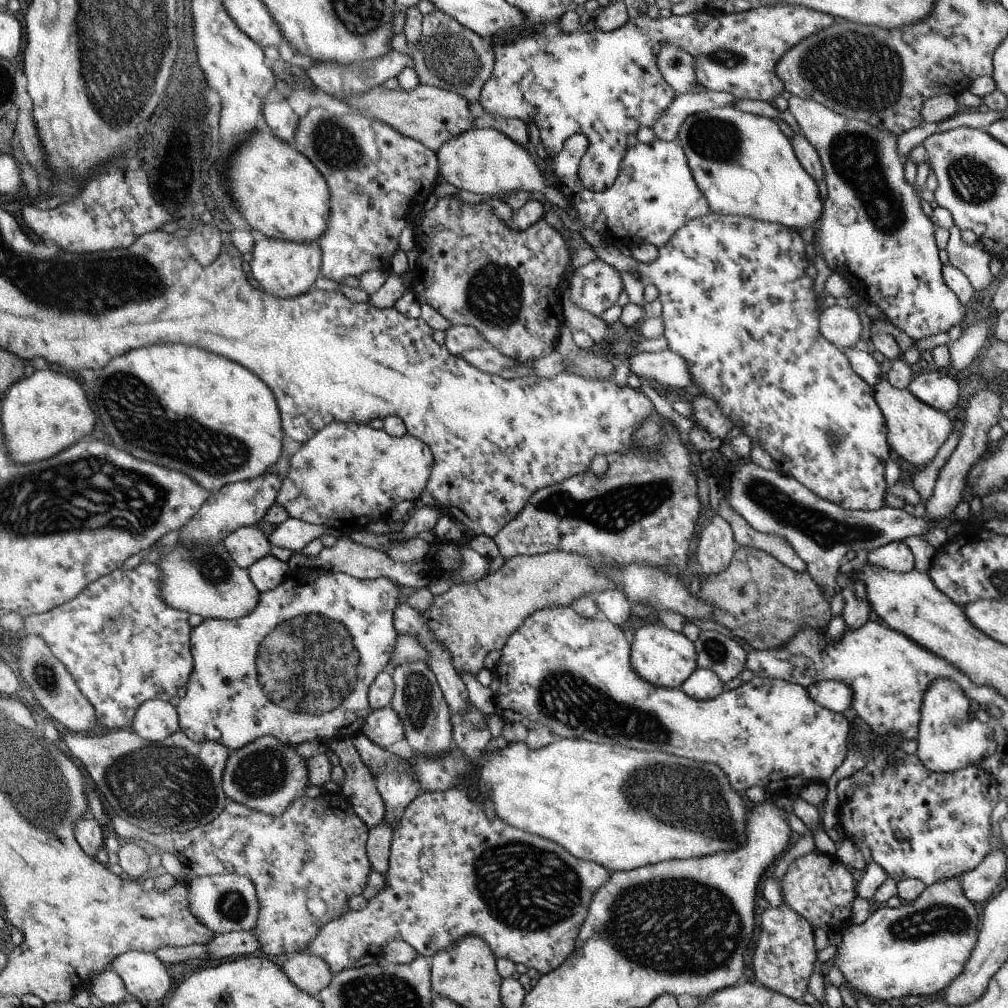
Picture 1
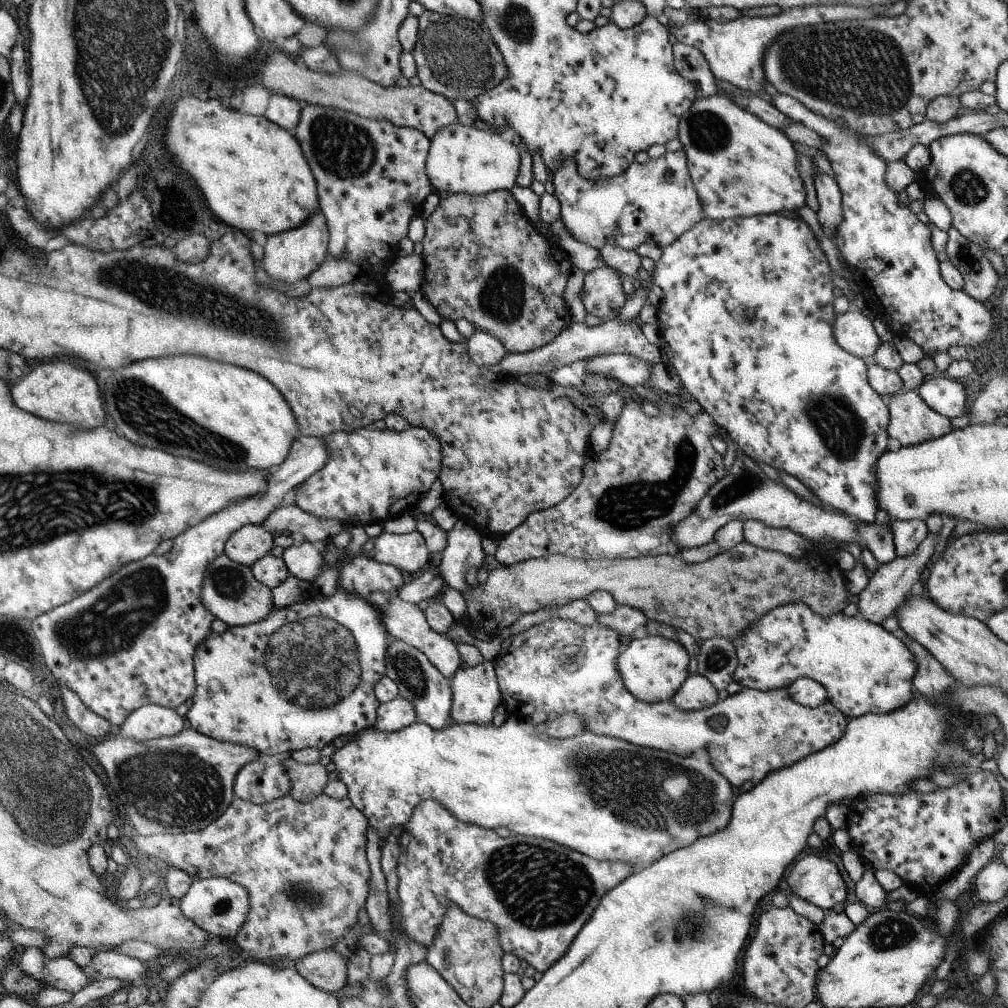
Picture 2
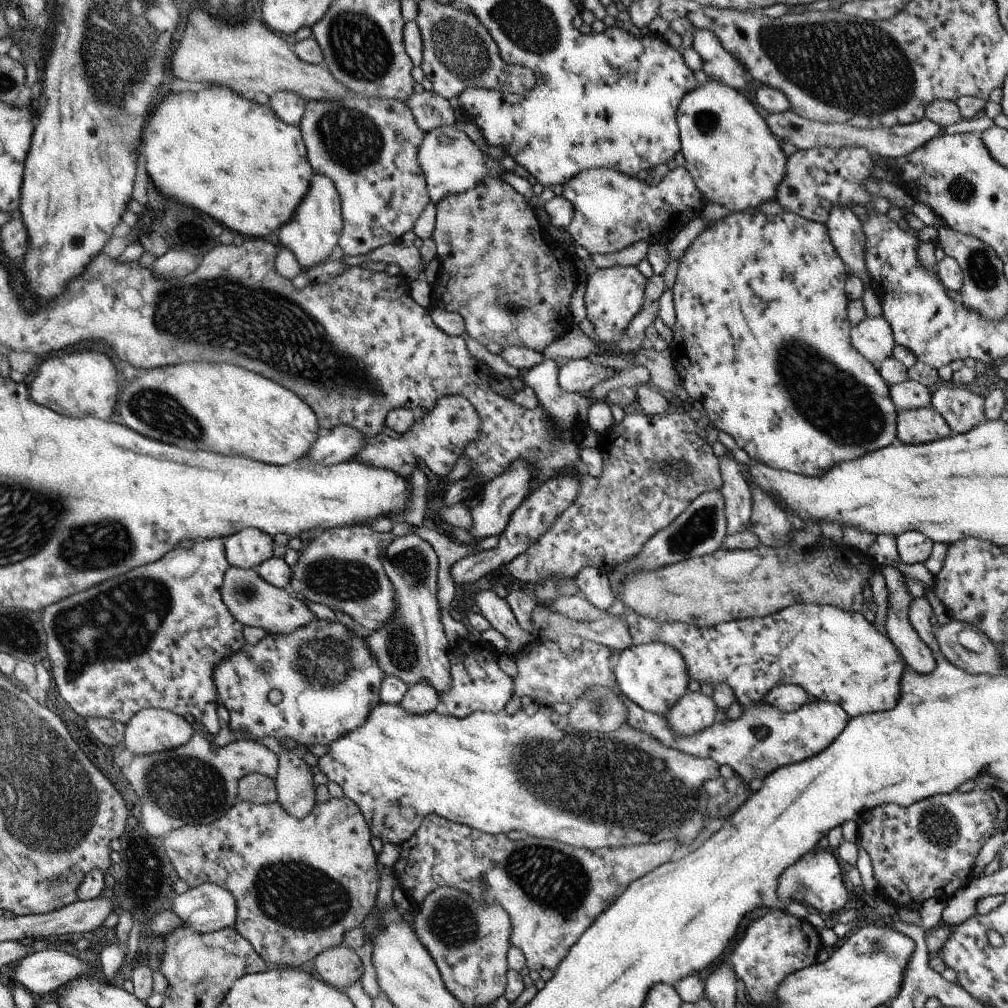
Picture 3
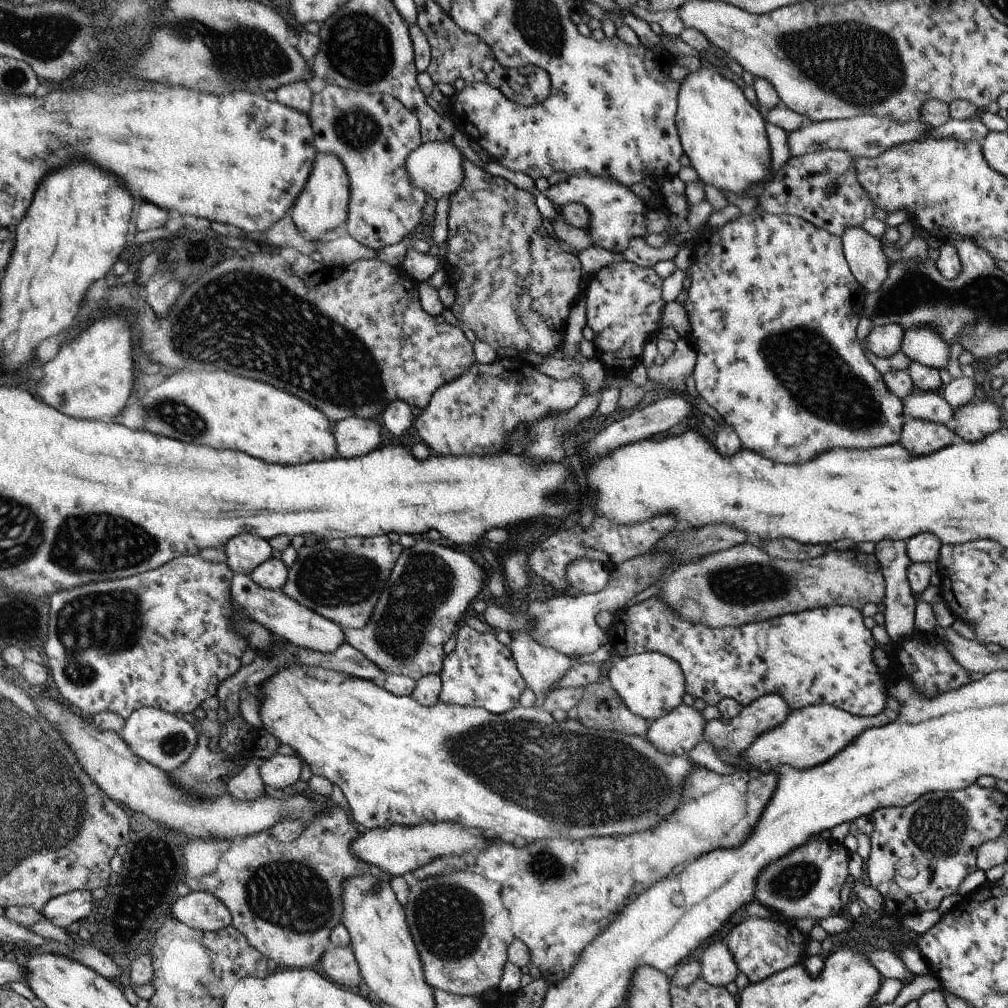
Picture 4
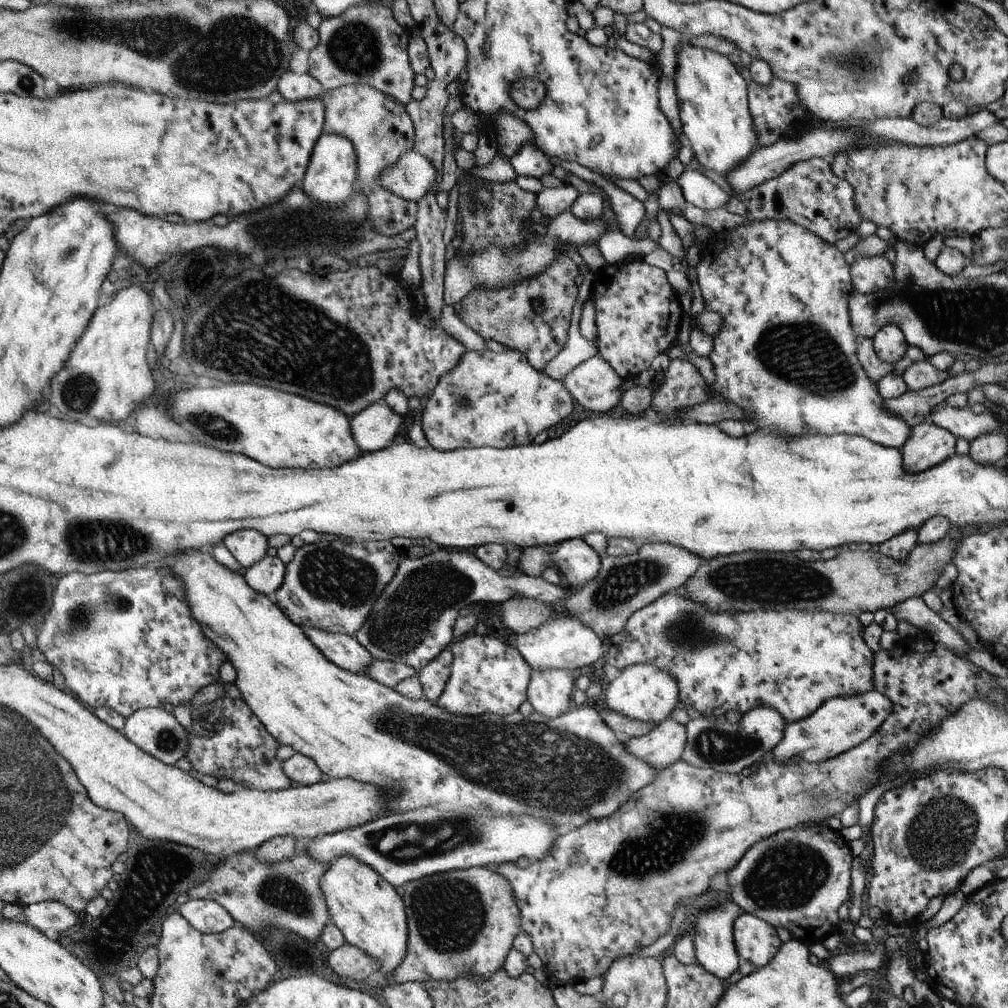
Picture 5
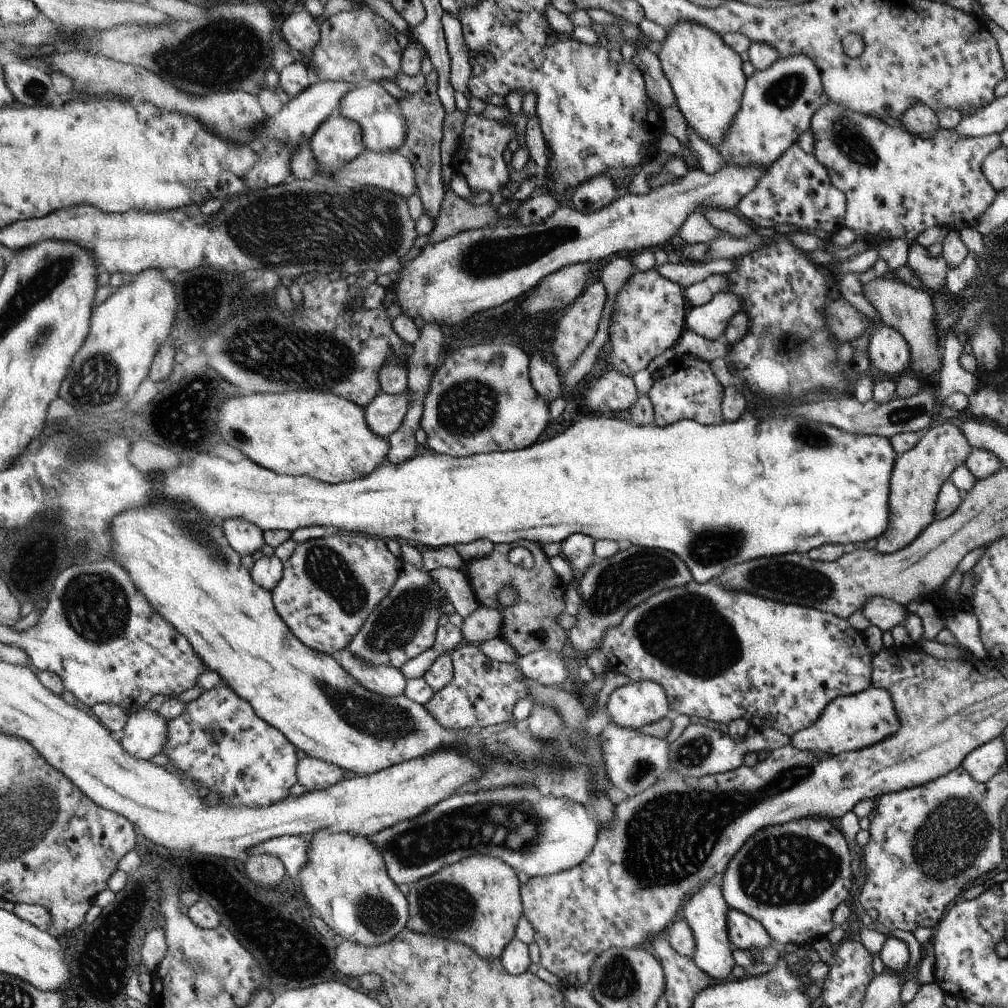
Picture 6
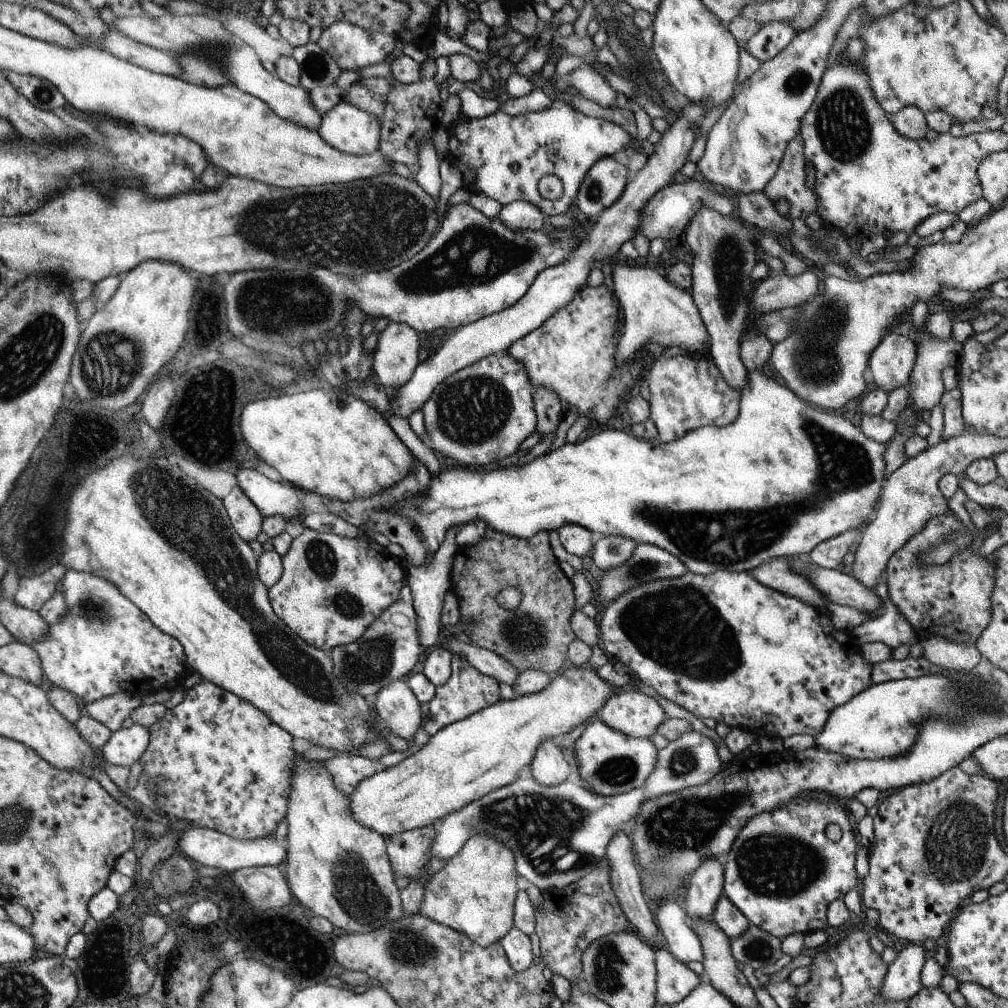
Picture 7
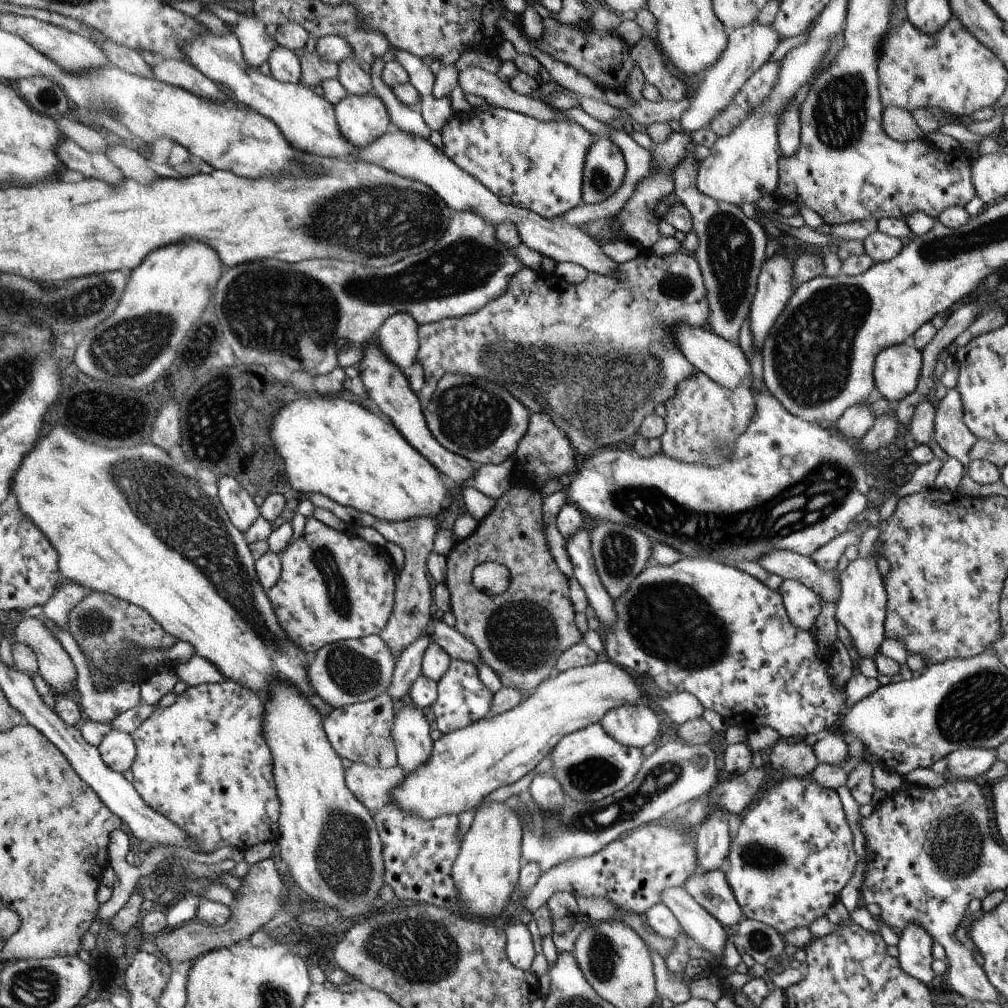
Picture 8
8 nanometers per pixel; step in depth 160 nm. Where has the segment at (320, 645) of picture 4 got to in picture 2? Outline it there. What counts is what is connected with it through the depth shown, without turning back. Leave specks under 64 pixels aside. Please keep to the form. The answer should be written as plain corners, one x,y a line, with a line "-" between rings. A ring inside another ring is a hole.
225,554
220,555
210,563
205,584
203,585
203,603
222,622
230,627
243,627
260,623
273,612
274,601
272,589
253,575
253,569
230,560

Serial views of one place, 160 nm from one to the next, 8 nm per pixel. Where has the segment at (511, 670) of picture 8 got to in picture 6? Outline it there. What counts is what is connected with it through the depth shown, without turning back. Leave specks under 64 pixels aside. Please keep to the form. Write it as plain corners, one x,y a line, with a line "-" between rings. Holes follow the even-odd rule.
518,541
496,544
490,554
464,562
464,568
480,606
498,609
501,612
503,623
500,638
516,650
518,658
536,651
551,650
560,653
567,649
568,632
557,621
558,617
565,612
566,583
552,568
539,542
-
517,546
523,546
532,553
534,567
530,570
513,564
508,559
508,552
-
505,584
512,584
520,598
517,604
509,608
504,608
497,602
498,591

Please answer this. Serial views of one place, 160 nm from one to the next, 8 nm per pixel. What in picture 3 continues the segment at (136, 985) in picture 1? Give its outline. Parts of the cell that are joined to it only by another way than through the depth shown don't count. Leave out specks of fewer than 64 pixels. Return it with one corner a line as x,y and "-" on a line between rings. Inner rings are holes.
47,948
19,960
14,978
30,994
52,994
68,981
83,977
93,966
72,954

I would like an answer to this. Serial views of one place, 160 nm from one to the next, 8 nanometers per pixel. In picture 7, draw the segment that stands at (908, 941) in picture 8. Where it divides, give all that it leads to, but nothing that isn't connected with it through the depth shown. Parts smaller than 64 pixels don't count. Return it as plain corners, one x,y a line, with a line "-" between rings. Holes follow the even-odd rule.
900,944
895,960
889,964
881,995
891,1001
911,999
923,987
922,967
929,953
922,944

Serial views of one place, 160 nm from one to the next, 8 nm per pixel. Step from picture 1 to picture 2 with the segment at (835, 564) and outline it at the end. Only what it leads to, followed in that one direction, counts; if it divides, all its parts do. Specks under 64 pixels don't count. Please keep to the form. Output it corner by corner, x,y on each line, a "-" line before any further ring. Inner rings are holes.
736,451
736,457
730,472
705,494
697,507
676,527
673,528
671,539
679,548
679,552
684,548
698,548
715,540
715,534
724,527
727,522
734,519
747,521
754,519
762,521
769,527
787,528
806,537
812,545
816,545
815,550
823,552
825,555
834,555
840,550
840,542
858,542
862,548
867,546
871,550
875,559
882,565
892,562
896,557
895,542
890,527
886,525
864,524
855,520
850,515
838,514
834,508
819,508
810,502
800,499
798,495
786,487
784,484
776,484
769,479
762,469
757,466
750,457
742,451
-
836,540
837,546
834,549
821,547
824,541
832,542

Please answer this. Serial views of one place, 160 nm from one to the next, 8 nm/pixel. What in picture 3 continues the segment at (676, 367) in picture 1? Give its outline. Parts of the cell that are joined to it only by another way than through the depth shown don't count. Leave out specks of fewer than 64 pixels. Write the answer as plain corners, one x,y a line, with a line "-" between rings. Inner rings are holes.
572,359
560,366
559,385
567,393
583,393
596,387
616,370
593,364
588,359

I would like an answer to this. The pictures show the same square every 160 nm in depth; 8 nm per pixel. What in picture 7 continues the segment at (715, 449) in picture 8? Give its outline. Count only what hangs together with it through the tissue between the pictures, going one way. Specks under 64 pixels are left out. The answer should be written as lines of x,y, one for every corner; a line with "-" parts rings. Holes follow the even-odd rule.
688,355
666,356
652,362
645,376
650,389
651,420
659,432
658,441
670,443
697,428
731,425
739,413
741,390
731,387
711,358

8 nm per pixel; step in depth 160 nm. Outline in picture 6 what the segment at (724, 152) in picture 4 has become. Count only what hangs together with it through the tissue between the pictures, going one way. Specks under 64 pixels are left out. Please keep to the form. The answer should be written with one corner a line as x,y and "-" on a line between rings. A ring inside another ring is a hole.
678,21
668,28
657,55
675,94
675,104
687,124
718,148
737,115
745,89
747,77
742,71
740,55
720,34
692,21

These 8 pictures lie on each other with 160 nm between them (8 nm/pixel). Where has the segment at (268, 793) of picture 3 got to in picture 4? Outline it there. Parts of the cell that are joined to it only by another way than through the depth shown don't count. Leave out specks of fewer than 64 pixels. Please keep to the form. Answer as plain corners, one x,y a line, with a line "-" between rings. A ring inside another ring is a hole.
250,757
244,762
242,771
230,778
226,790
240,800
252,800
260,795
266,795
265,781
262,780
260,773
263,760
261,757

